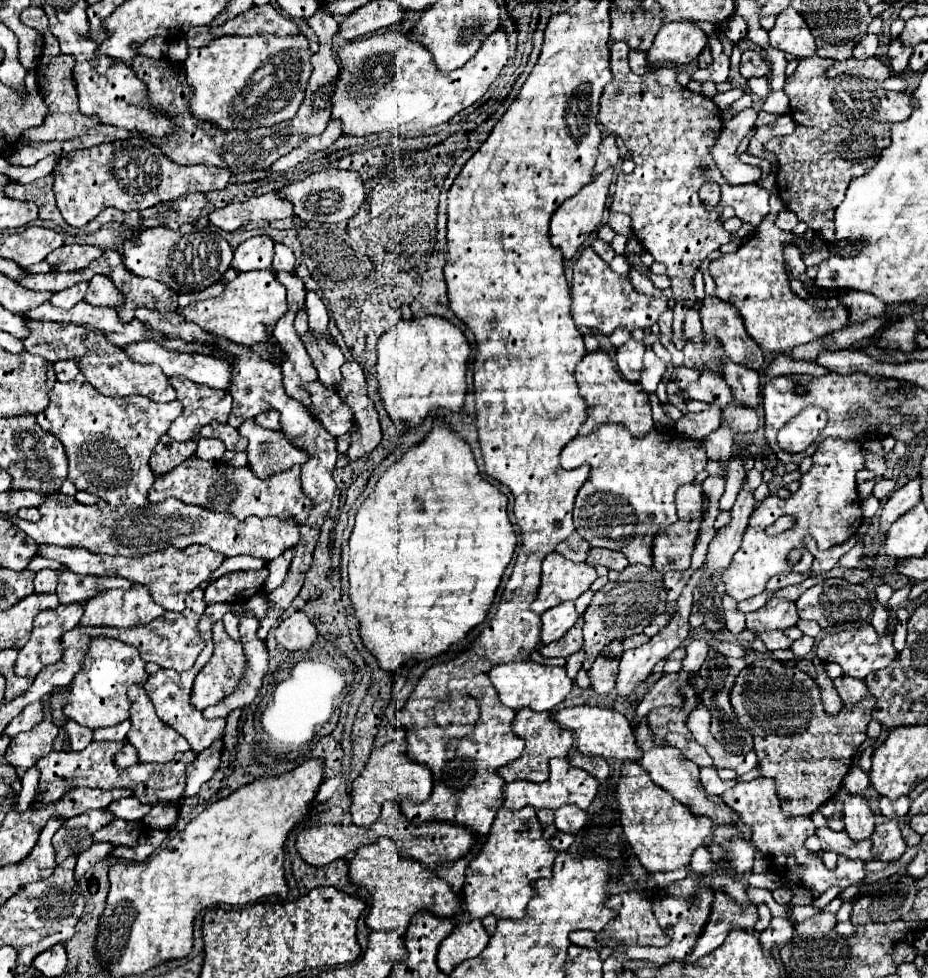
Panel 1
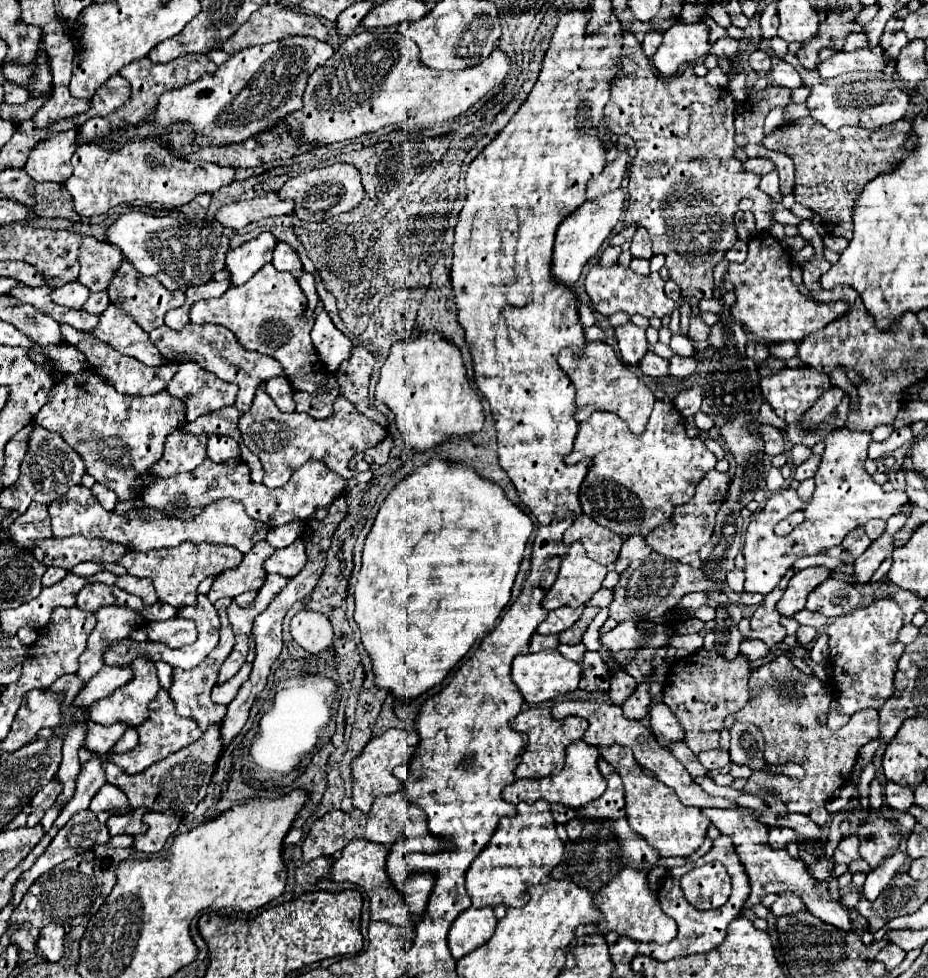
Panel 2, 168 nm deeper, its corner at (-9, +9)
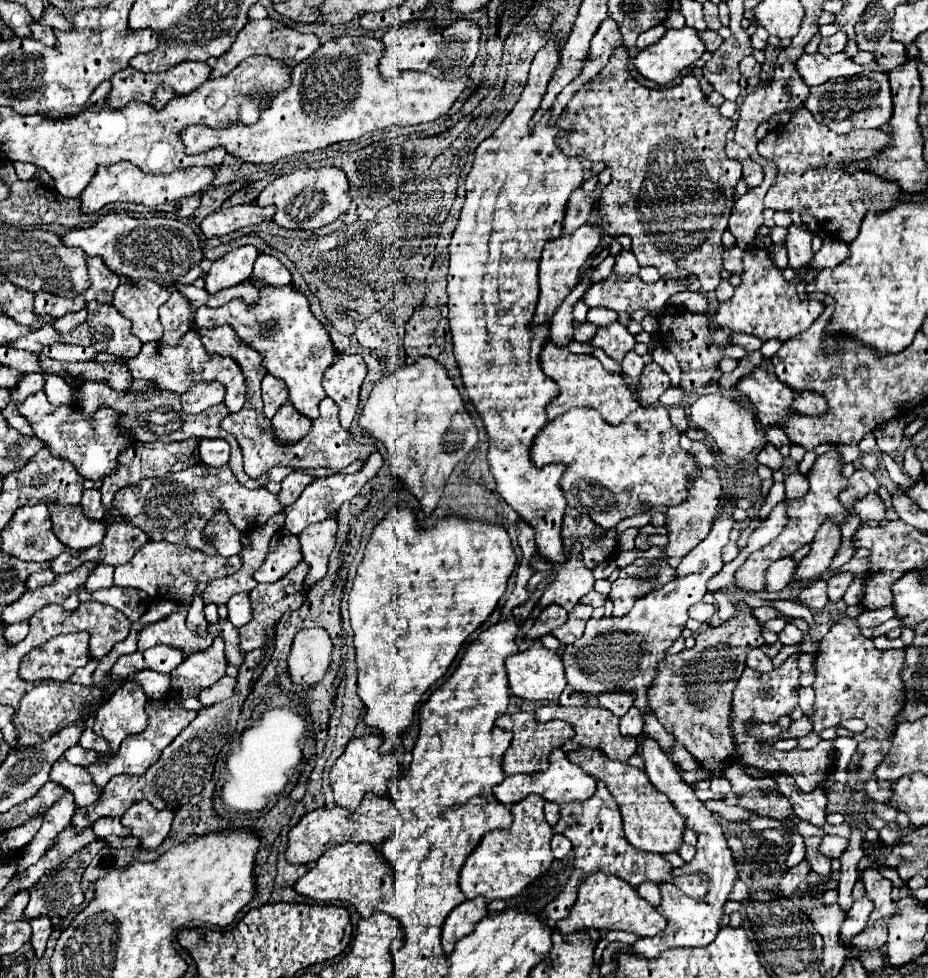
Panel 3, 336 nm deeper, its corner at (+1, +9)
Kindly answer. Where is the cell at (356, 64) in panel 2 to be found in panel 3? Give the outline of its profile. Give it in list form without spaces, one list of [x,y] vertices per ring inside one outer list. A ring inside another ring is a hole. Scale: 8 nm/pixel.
[[[343,35],[339,39],[327,41],[317,49],[313,55],[309,55],[305,61],[301,61],[293,73],[291,73],[291,85],[285,89],[285,93],[279,93],[271,99],[269,107],[261,113],[259,121],[255,125],[241,125],[235,123],[225,129],[211,129],[205,125],[193,125],[181,133],[181,139],[185,143],[185,151],[189,155],[209,151],[217,145],[223,145],[227,153],[233,157],[245,161],[245,163],[273,163],[283,157],[295,155],[295,153],[307,153],[315,149],[323,149],[327,145],[339,143],[339,141],[353,141],[361,135],[375,131],[375,129],[387,129],[393,125],[419,125],[429,123],[445,115],[453,103],[459,99],[459,95],[471,85],[469,77],[461,79],[435,79],[429,73],[421,71],[403,71],[397,79],[385,79],[379,71],[379,59],[383,57],[385,43],[381,39],[365,37],[365,35]]]

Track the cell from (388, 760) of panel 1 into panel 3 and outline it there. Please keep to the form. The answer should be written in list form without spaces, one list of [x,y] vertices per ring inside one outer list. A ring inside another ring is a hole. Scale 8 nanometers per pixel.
[[[367,735],[367,737],[359,737],[359,739],[351,739],[345,753],[335,761],[331,773],[329,773],[329,781],[331,781],[331,789],[335,795],[335,803],[339,807],[345,807],[347,811],[355,811],[363,799],[363,795],[367,791],[375,793],[375,795],[385,795],[387,785],[389,785],[389,777],[393,775],[395,767],[397,767],[397,757],[392,753],[379,753],[383,745],[383,737],[381,735]]]

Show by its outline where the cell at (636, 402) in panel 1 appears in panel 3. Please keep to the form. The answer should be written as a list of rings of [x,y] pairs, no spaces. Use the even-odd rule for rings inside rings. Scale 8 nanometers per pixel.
[[[547,341],[541,353],[541,367],[547,377],[551,377],[559,385],[559,395],[547,405],[547,417],[555,419],[557,415],[577,409],[577,407],[591,407],[597,409],[599,415],[609,425],[619,425],[625,417],[629,417],[637,407],[639,401],[623,381],[619,373],[605,371],[603,365],[593,355],[575,355],[567,347],[559,347],[553,341]]]

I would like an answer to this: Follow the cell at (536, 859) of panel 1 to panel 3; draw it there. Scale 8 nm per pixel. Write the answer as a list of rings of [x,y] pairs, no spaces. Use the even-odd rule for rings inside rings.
[[[529,795],[511,807],[513,825],[509,829],[495,829],[485,833],[477,849],[467,857],[459,875],[459,885],[467,899],[475,899],[479,895],[483,895],[487,903],[497,899],[511,899],[549,869],[553,863],[549,845],[553,829],[545,821],[543,805],[545,801],[541,797]]]

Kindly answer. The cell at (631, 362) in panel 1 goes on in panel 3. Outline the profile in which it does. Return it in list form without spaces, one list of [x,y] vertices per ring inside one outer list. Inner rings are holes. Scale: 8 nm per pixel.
[[[619,321],[599,327],[595,337],[591,339],[591,343],[595,347],[601,347],[611,359],[615,361],[623,361],[623,357],[635,347],[635,337],[627,331],[627,327],[623,327]]]

